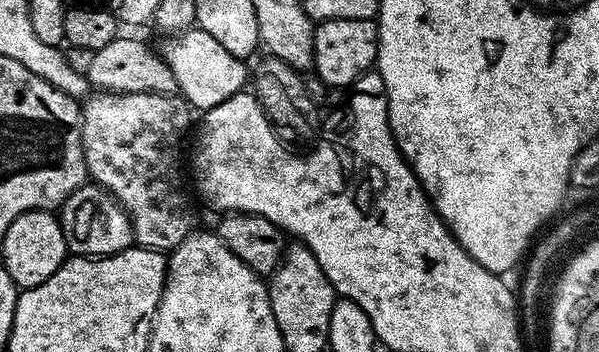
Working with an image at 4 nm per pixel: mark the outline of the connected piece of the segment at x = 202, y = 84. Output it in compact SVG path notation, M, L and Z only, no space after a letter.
M192 27L172 39L174 40L168 42L162 49L162 56L174 73L183 98L193 108L217 107L245 90L244 82L247 79L249 82L250 79L249 68L248 71L244 68L245 60L234 57L234 53L227 53L226 49L210 36L210 33L199 27Z

